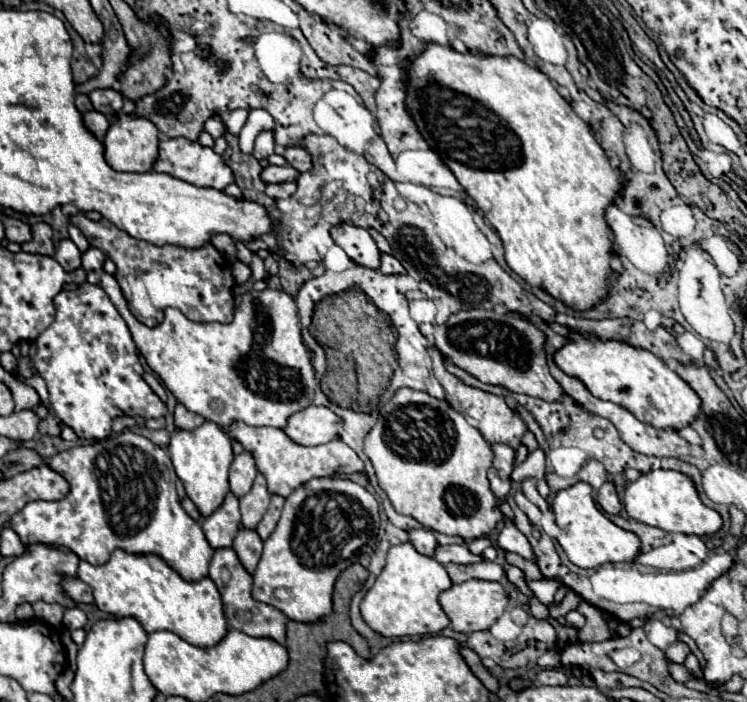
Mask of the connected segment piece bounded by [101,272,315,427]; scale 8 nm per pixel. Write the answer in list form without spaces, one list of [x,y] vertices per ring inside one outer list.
[[[103,272],[101,289],[109,295],[115,309],[127,321],[133,341],[139,353],[145,357],[147,365],[161,377],[165,387],[173,393],[173,397],[185,405],[189,411],[203,415],[205,419],[217,423],[219,427],[229,425],[233,419],[243,421],[253,427],[283,427],[287,417],[295,411],[305,409],[313,403],[315,395],[315,379],[313,379],[313,365],[311,365],[311,351],[303,345],[301,339],[301,325],[297,317],[297,307],[291,295],[279,289],[265,289],[265,291],[247,291],[241,297],[241,307],[235,309],[235,319],[229,325],[221,323],[193,323],[177,309],[165,309],[165,319],[161,325],[149,329],[139,323],[119,289],[119,283],[113,275]]]

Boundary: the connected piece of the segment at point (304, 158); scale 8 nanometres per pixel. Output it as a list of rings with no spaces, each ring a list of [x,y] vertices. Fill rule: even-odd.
[[[285,147],[283,149],[283,157],[287,159],[287,163],[297,169],[299,173],[309,171],[309,167],[313,167],[311,163],[311,155],[303,149],[303,147]]]

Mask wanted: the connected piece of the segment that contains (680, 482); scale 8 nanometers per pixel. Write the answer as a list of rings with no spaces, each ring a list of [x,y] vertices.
[[[649,471],[637,481],[627,483],[623,493],[623,505],[631,519],[659,527],[665,533],[685,533],[685,535],[713,535],[721,529],[721,517],[717,511],[705,507],[695,491],[693,481],[679,471]]]

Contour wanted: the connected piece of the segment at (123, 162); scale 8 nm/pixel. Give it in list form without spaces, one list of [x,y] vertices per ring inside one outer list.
[[[117,113],[113,117],[113,123],[109,125],[109,131],[103,139],[105,147],[105,161],[115,169],[115,171],[133,171],[133,173],[145,173],[153,169],[153,161],[157,159],[157,127],[139,115],[125,115]]]

